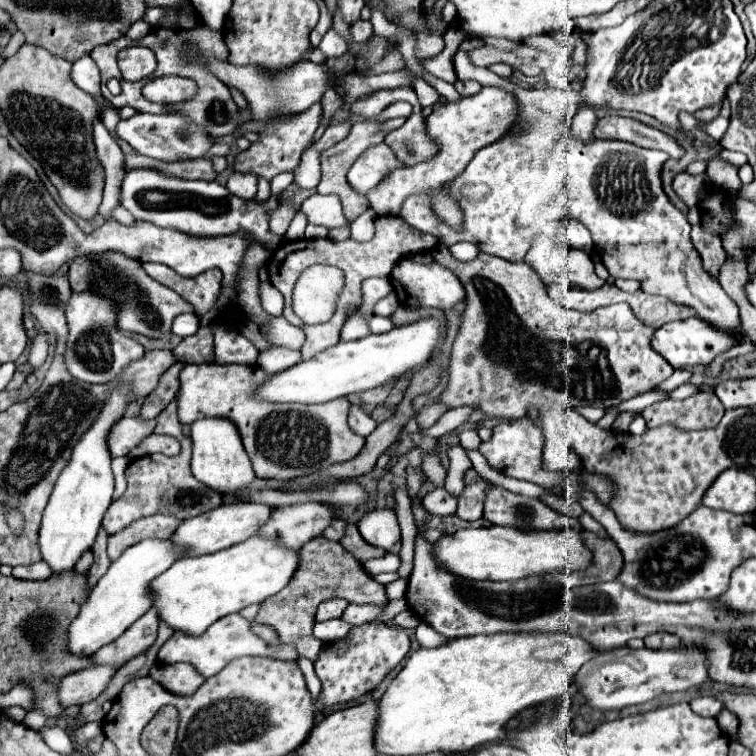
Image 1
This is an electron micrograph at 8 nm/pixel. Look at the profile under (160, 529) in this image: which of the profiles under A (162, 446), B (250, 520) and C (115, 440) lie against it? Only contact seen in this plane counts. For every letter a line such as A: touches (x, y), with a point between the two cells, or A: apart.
A: apart
B: touches (175, 529)
C: apart

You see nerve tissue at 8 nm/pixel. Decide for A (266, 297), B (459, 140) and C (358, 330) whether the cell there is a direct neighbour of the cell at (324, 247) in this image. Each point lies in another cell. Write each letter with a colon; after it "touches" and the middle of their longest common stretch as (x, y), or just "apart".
A: touches (284, 302)
B: touches (388, 214)
C: touches (341, 329)

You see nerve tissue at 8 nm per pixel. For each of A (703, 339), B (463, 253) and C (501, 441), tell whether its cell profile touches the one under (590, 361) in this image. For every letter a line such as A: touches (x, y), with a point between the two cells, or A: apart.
A: touches (658, 352)
B: touches (460, 259)
C: touches (514, 419)

